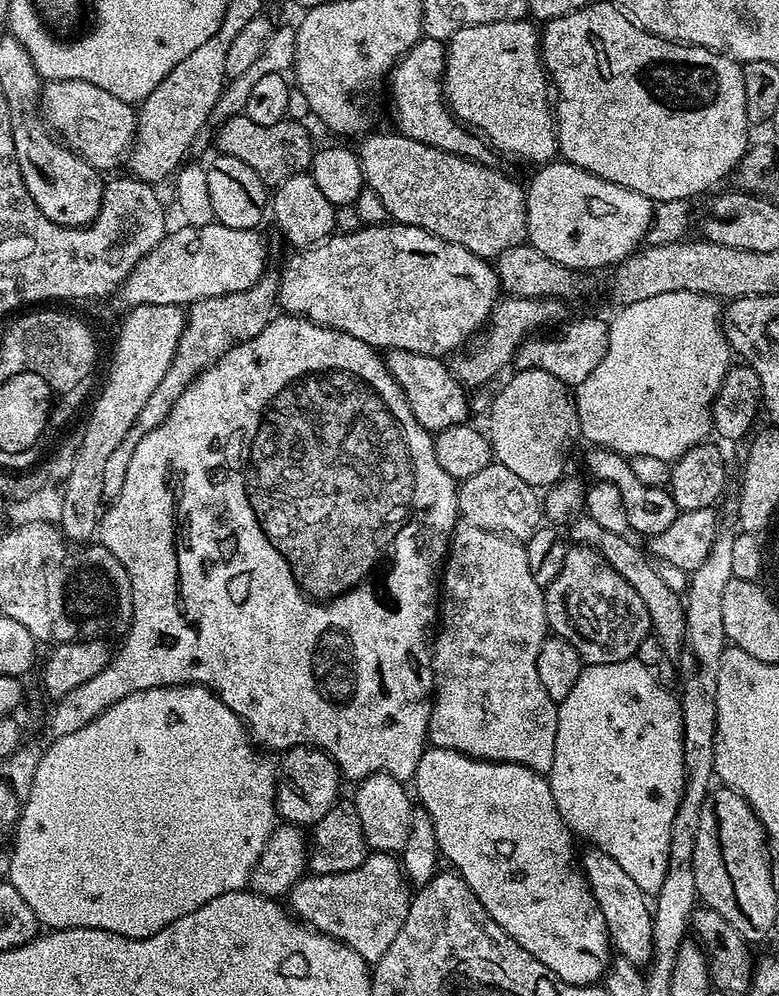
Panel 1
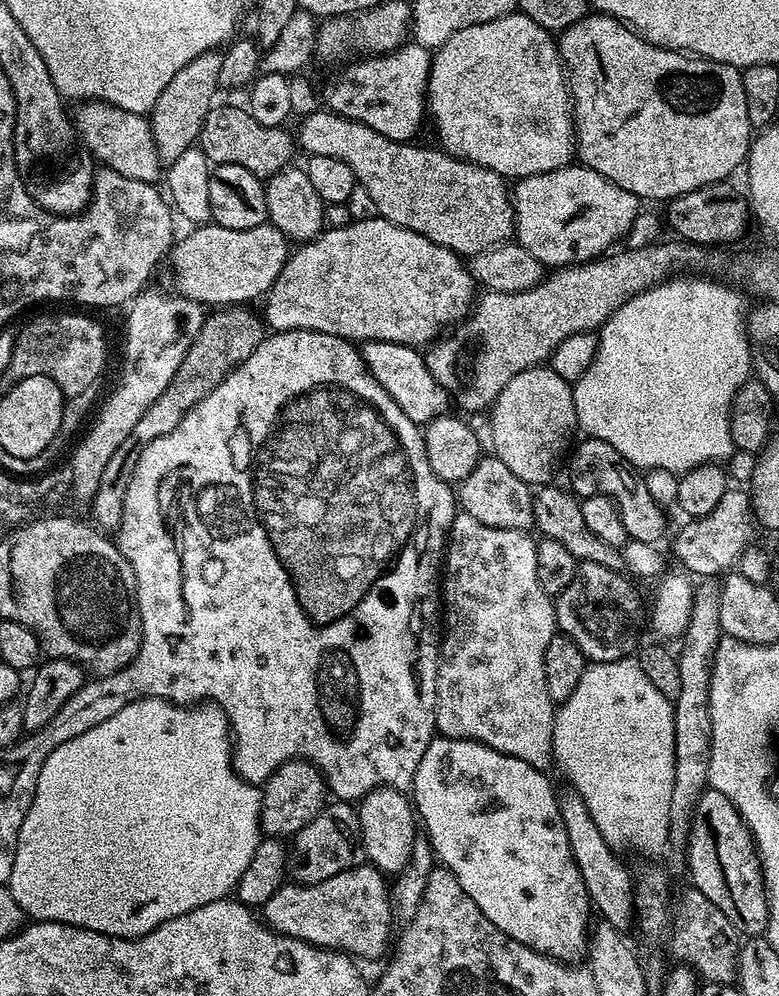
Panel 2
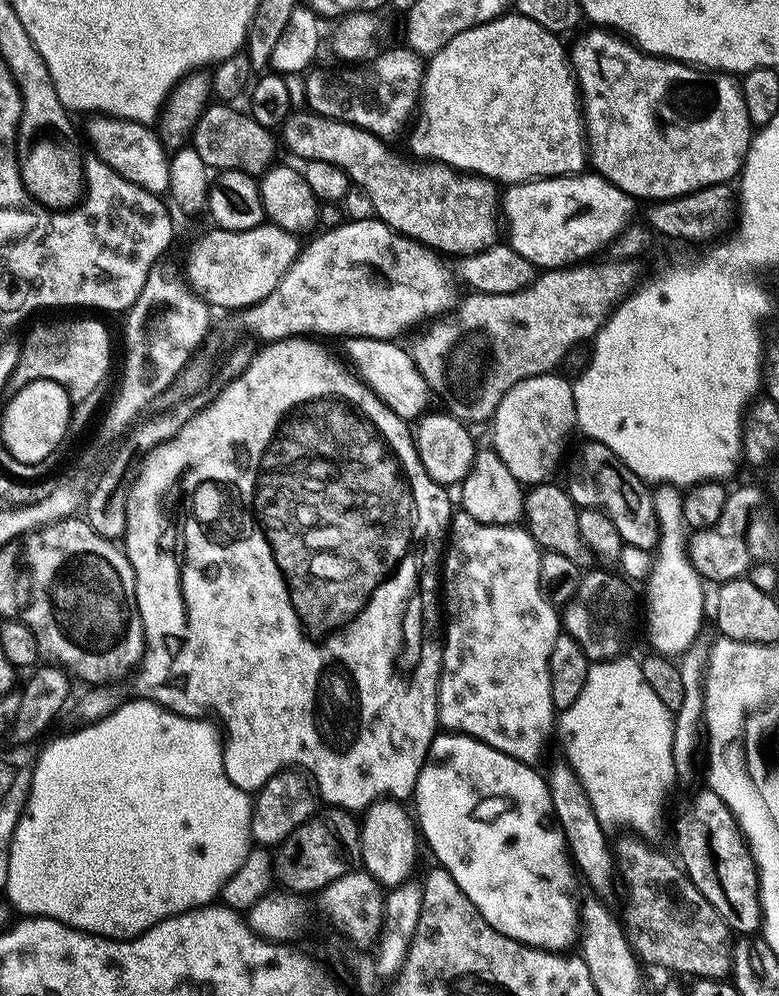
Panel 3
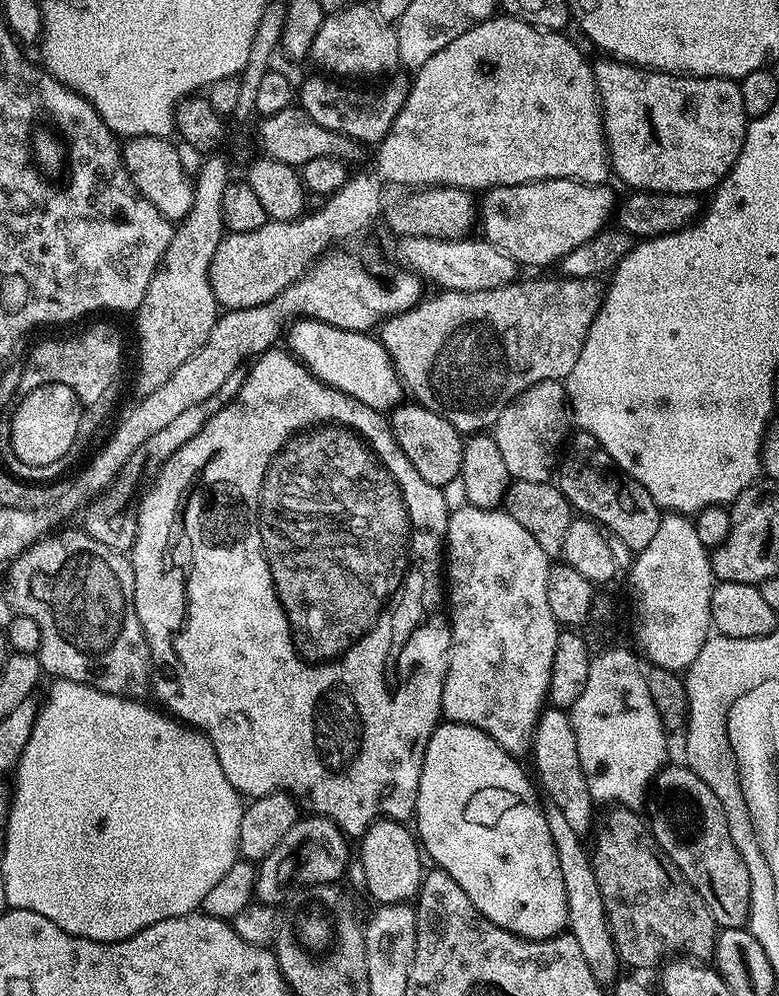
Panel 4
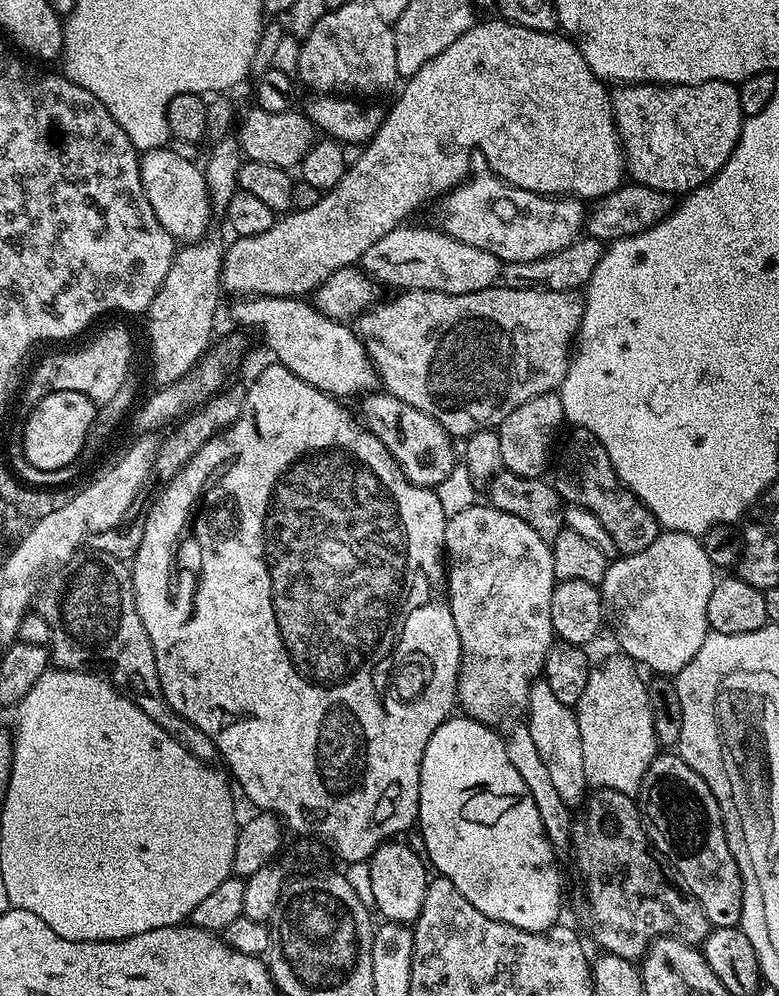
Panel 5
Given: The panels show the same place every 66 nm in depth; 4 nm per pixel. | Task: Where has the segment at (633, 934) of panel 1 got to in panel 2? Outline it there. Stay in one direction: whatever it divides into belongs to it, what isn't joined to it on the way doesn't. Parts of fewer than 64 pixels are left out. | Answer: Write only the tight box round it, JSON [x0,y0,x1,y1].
[559,794,636,930]

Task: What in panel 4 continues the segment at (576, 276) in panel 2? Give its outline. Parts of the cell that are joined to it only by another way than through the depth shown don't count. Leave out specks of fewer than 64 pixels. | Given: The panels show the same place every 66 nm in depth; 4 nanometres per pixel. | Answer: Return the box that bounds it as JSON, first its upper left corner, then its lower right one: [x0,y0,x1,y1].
[378,278,602,434]

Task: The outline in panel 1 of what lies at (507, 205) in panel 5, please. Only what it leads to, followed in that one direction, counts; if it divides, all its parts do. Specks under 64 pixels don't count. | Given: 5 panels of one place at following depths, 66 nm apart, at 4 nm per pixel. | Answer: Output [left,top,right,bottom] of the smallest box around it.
[526,162,653,270]

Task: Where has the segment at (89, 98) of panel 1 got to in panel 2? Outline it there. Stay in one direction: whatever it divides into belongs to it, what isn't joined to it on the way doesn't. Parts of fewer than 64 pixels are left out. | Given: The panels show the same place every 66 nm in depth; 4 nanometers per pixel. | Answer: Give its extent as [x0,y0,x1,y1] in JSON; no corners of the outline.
[74,102,162,184]

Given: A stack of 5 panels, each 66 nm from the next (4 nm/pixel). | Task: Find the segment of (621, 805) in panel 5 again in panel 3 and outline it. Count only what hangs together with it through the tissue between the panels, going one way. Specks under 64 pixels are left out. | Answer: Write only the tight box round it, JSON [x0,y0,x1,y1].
[614,834,734,980]

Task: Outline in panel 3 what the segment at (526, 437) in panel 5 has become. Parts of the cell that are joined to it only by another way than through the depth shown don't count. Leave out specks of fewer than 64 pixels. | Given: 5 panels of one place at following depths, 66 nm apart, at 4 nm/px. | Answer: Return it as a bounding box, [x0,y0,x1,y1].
[490,374,576,486]

